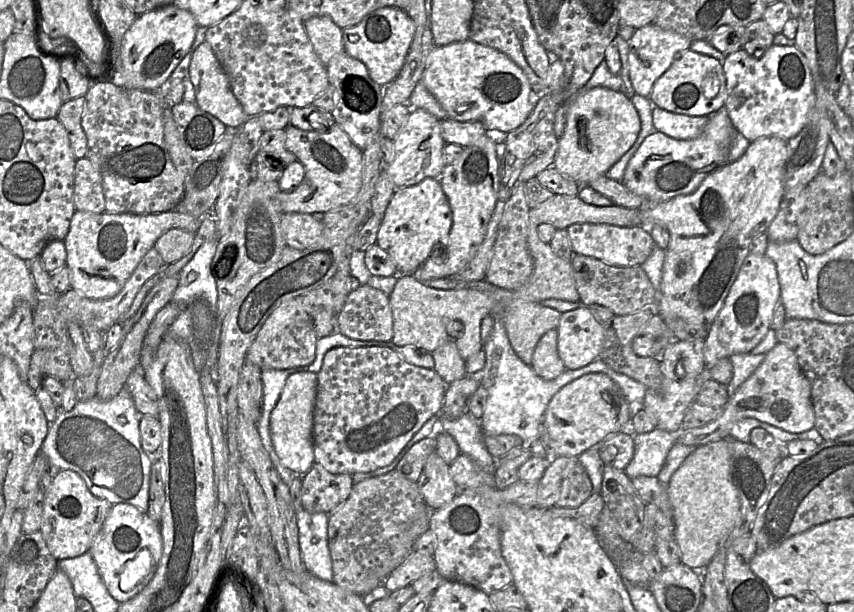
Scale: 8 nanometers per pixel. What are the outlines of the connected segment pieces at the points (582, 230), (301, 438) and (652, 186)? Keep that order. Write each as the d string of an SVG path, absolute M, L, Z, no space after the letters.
M573 224L567 229L573 254L599 259L609 265L631 267L643 264L656 246L649 231L640 226L618 227L607 224Z
M307 371L290 375L270 416L273 447L281 464L303 476L314 465L313 413L317 393L317 374Z
M722 107L711 115L702 116L709 116L709 120L703 132L697 138L679 140L658 131L648 135L628 162L621 181L622 184L629 191L647 199L649 202L662 202L679 195L692 193L708 174L728 163L732 140L738 131L735 129L727 110Z

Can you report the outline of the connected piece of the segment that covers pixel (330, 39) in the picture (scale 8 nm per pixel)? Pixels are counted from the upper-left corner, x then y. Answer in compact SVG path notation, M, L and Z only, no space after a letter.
M316 16L304 21L303 25L316 56L324 66L344 51L342 29L331 18Z

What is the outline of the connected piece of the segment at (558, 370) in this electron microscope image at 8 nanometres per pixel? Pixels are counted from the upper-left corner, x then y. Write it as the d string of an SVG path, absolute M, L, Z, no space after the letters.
M556 329L546 332L538 341L532 358L531 368L544 380L554 380L566 369L557 350Z

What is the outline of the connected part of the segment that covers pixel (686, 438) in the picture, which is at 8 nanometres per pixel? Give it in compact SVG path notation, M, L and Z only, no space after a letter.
M777 343L760 366L729 398L722 414L714 421L698 428L678 433L677 442L698 447L729 437L737 421L755 418L790 433L801 433L815 427L811 398L811 383L800 367L796 353L784 343Z

